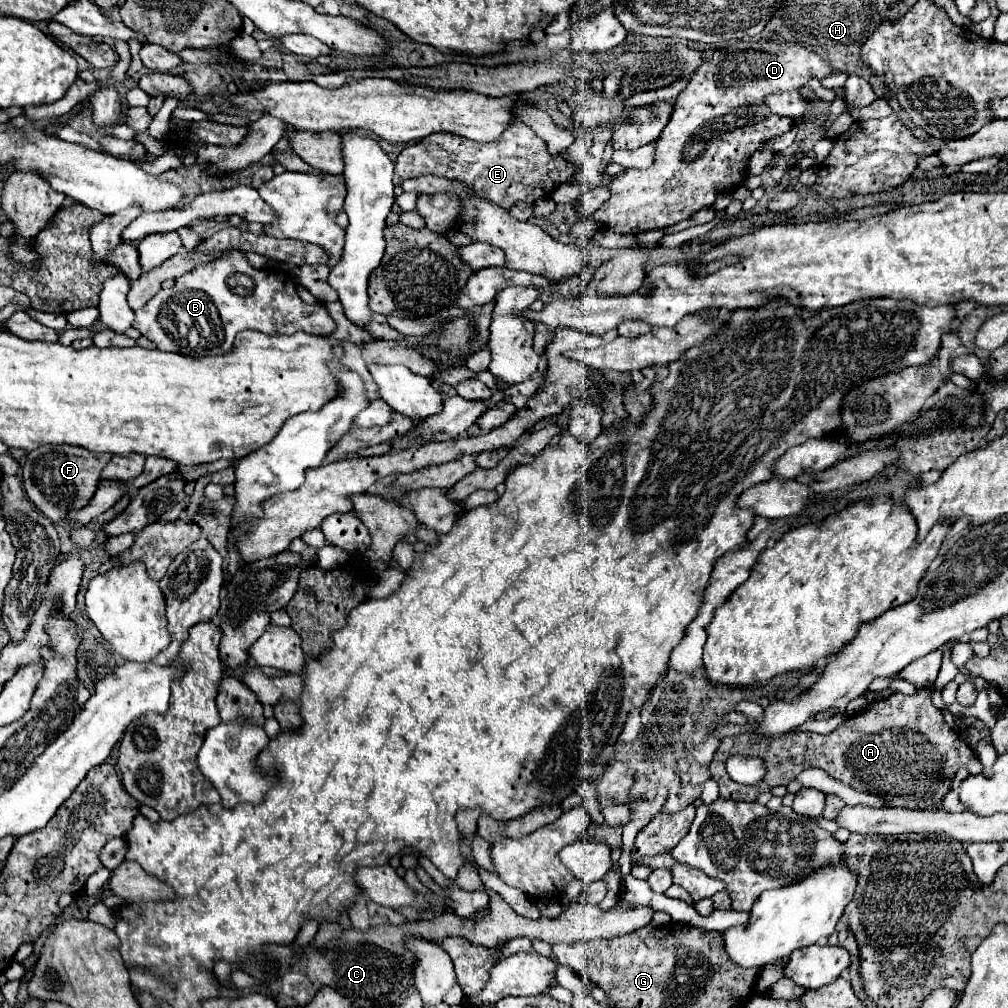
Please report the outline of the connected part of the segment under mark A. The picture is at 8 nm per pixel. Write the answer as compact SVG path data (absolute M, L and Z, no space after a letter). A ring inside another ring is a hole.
M919 690L913 696L897 692L885 700L873 702L867 710L847 718L827 736L797 732L775 740L755 740L755 736L743 732L733 738L723 738L711 760L709 772L719 784L719 794L725 800L753 802L761 792L769 792L773 786L787 786L801 770L821 768L831 778L841 780L855 790L879 796L887 806L941 810L941 802L951 790L951 780L961 766L965 766L969 774L983 770L977 754L945 724L943 714L933 706L929 692ZM731 754L757 756L765 760L767 772L763 780L753 786L735 784L725 772L725 760Z

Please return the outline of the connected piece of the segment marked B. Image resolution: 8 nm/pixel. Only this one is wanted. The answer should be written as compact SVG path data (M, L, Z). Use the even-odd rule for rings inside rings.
M239 250L221 254L213 264L201 264L201 268L193 268L193 272L179 276L173 288L159 290L135 312L131 326L159 350L187 356L225 354L233 346L233 336L249 328L263 334L295 334L305 330L321 336L335 330L335 322L325 304L303 302L287 272L255 270Z

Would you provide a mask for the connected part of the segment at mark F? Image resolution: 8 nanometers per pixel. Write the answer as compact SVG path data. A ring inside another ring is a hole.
M47 444L27 454L21 472L23 488L39 512L53 522L61 522L69 510L79 510L89 504L99 486L101 470L109 460L109 454L93 454L81 446Z

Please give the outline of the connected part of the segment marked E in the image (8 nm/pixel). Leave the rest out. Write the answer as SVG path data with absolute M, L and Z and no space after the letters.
M517 122L501 136L499 142L493 144L479 144L453 134L431 134L417 144L407 146L397 156L393 184L399 186L407 178L425 174L463 180L475 194L481 194L509 210L517 202L533 204L539 198L551 196L557 186L571 182L575 166L561 154L551 156L547 152L547 144L527 124Z

